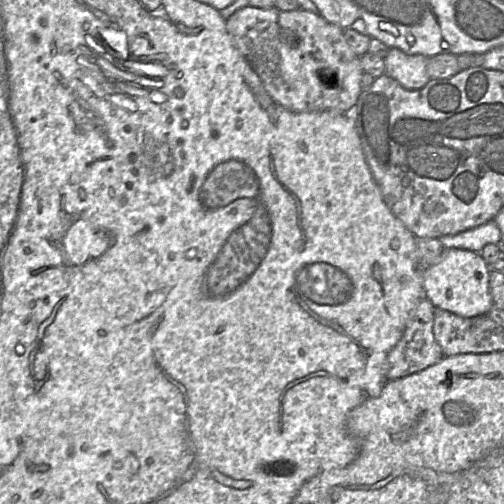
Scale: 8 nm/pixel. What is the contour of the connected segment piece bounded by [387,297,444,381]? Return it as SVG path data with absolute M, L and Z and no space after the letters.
M425 297L419 302L410 316L402 337L388 353L387 381L390 379L397 380L422 371L438 363L444 357L442 349L434 337L434 318L435 307L429 299Z

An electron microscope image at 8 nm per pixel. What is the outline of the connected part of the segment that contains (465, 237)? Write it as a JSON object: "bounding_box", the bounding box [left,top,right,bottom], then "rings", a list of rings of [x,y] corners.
{"bounding_box":[438,220,501,253],"rings":[[[492,220],[455,235],[438,238],[445,249],[457,248],[480,253],[487,244],[501,245],[501,231]]]}

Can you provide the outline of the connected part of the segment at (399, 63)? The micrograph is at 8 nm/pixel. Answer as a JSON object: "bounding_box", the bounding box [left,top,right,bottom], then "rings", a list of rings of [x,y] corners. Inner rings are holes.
{"bounding_box":[384,48,431,90],"rings":[[[391,48],[384,58],[384,74],[408,90],[417,90],[431,80],[426,69],[427,62],[428,58],[423,55],[410,55],[398,48]]]}

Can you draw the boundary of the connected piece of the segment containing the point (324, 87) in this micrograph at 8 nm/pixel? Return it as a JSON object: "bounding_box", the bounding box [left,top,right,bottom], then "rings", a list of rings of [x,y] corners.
{"bounding_box":[226,5,364,114],"rings":[[[250,5],[233,13],[226,20],[226,28],[234,46],[259,76],[265,90],[282,107],[299,113],[327,111],[346,114],[355,109],[362,92],[364,71],[360,57],[346,42],[345,29],[305,9],[282,11],[276,7],[263,9]]]}

